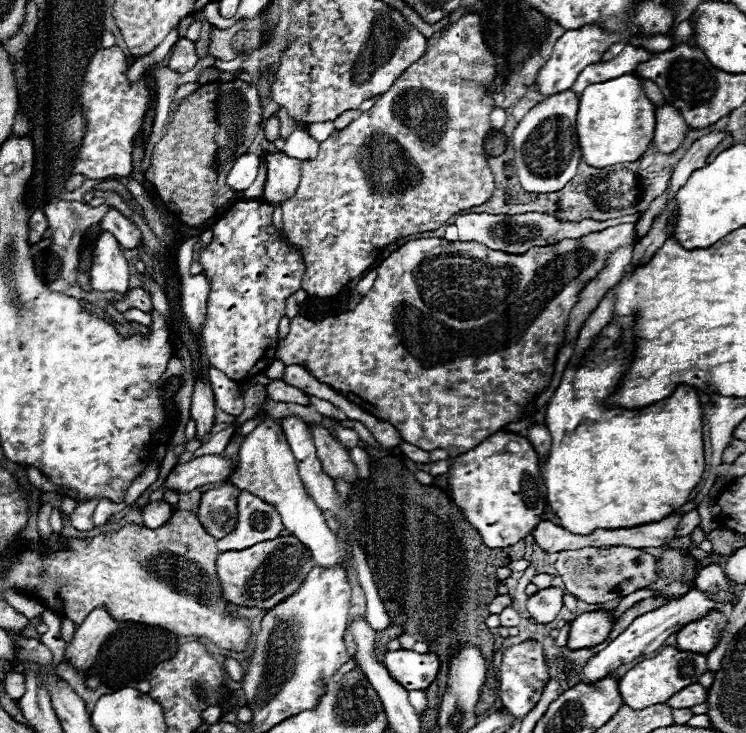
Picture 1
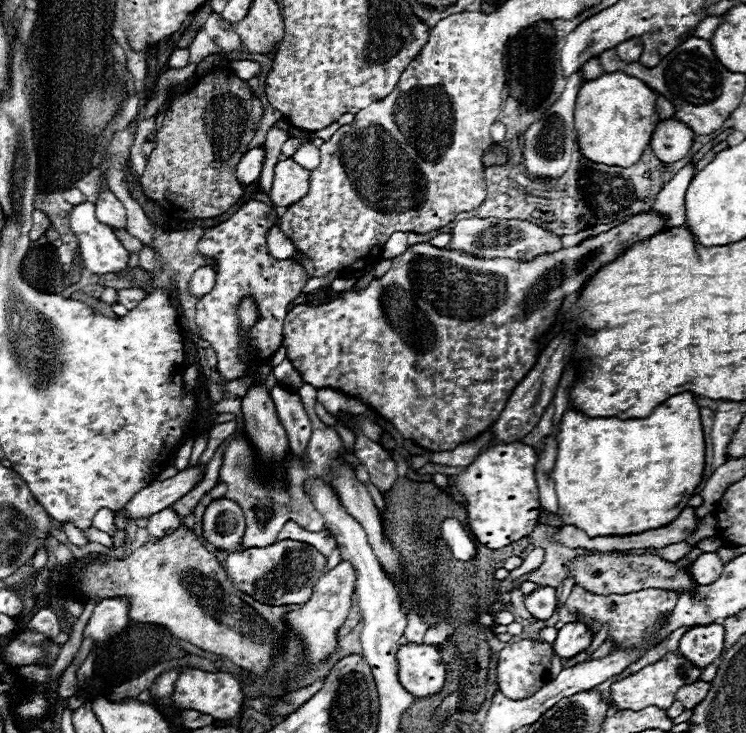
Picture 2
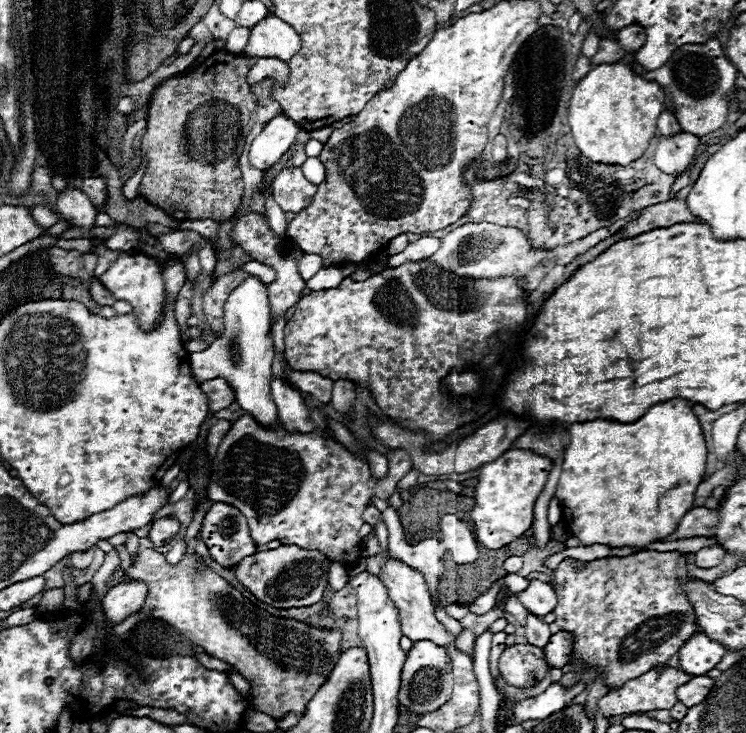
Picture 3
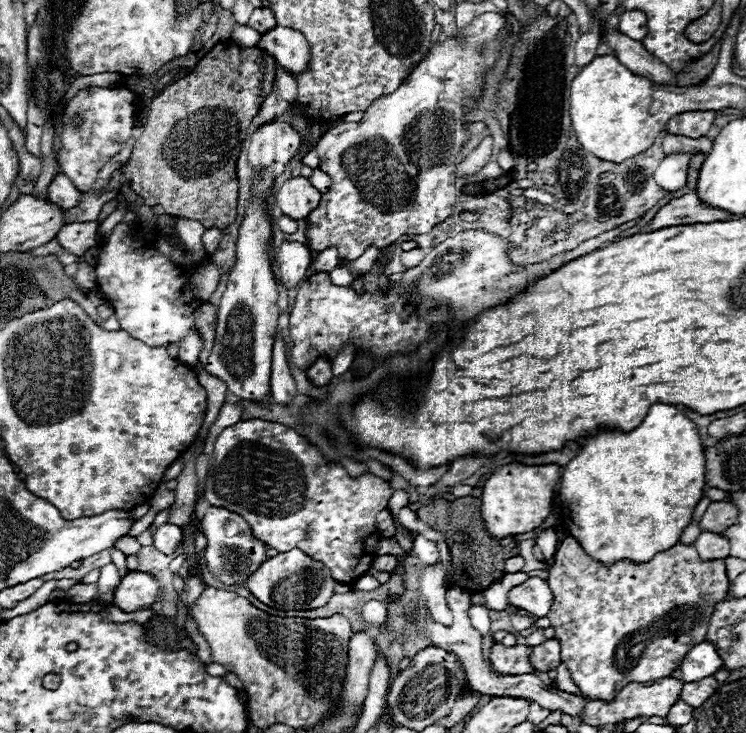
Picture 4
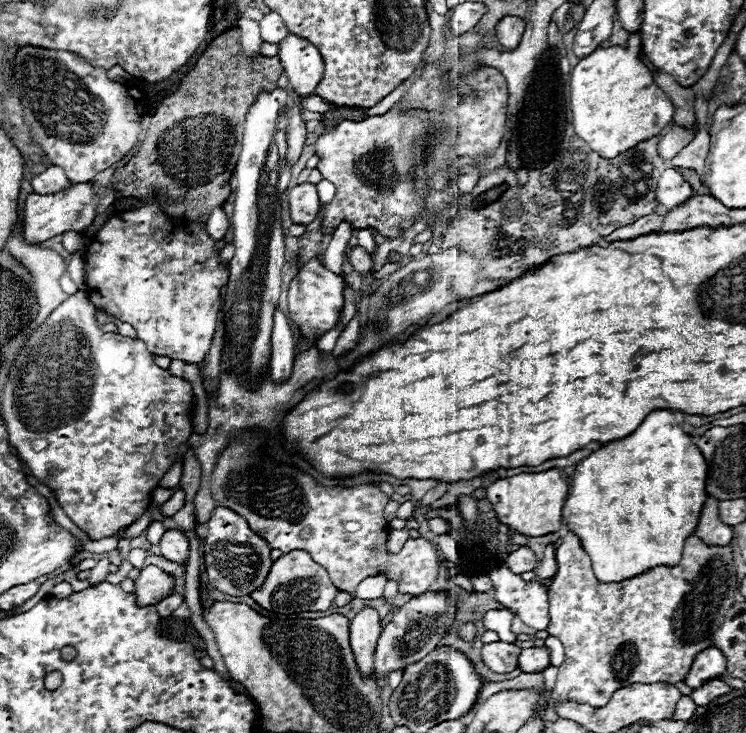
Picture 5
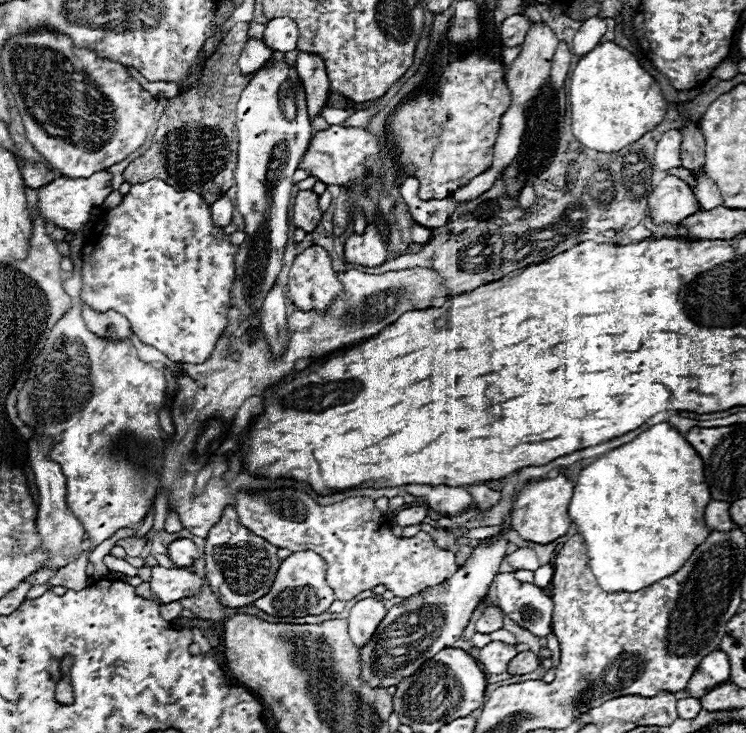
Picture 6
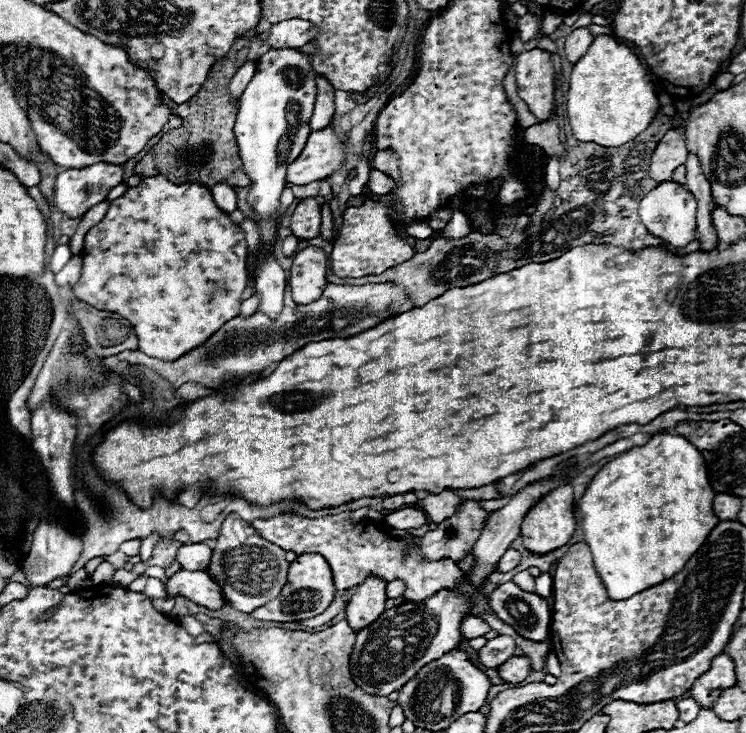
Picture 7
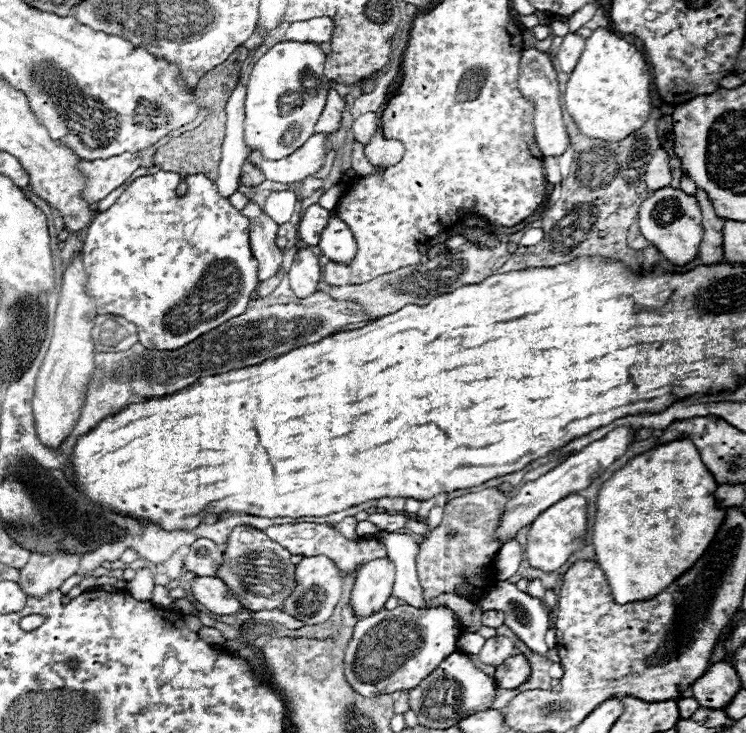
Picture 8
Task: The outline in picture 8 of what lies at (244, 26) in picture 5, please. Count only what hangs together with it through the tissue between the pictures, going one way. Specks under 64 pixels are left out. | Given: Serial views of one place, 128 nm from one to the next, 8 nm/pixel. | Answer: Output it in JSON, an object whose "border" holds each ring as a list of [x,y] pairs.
{"border":[[[238,82],[232,96],[226,104],[226,138],[222,146],[222,160],[218,168],[218,192],[222,196],[230,196],[240,186],[240,170],[250,152],[248,144],[244,142],[244,96],[246,88]]]}

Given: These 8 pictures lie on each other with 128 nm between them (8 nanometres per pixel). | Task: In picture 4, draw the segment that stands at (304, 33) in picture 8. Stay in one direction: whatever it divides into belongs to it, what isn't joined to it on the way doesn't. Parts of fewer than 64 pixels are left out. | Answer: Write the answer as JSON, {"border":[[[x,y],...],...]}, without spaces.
{"border":[[[254,8],[248,26],[254,28],[256,32],[260,32],[260,34],[266,34],[268,30],[276,28],[278,22],[276,22],[276,16],[274,16],[274,12],[270,8]]]}

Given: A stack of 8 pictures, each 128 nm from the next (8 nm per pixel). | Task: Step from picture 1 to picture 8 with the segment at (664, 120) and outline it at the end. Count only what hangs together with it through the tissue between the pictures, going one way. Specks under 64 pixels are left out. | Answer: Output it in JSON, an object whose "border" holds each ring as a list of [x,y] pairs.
{"border":[[[660,188],[650,194],[644,204],[640,206],[640,230],[648,242],[652,242],[662,256],[674,266],[690,264],[700,250],[700,242],[704,236],[702,228],[702,210],[694,196],[688,196],[682,190],[674,188]]]}

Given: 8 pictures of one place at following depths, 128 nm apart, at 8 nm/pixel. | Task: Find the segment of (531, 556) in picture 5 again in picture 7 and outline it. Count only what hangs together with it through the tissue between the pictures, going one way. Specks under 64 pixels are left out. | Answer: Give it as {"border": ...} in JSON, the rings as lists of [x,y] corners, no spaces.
{"border":[[[508,548],[504,552],[504,556],[500,558],[500,562],[496,564],[496,572],[510,572],[520,564],[520,552],[514,548]]]}

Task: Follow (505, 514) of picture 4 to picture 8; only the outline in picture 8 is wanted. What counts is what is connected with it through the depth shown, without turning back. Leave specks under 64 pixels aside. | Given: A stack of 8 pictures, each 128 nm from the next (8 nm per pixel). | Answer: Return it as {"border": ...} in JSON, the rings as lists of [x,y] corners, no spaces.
{"border":[[[570,494],[568,498],[556,502],[548,510],[544,510],[532,524],[528,532],[526,558],[532,568],[542,570],[546,574],[558,570],[568,558],[578,552],[588,538],[588,500],[580,494]]]}

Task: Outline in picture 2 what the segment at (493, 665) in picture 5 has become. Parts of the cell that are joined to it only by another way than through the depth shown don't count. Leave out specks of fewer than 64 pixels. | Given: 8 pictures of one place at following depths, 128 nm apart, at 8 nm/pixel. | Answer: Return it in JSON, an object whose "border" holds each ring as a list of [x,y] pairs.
{"border":[[[520,640],[516,644],[506,646],[498,658],[498,686],[504,696],[512,700],[522,700],[538,692],[550,680],[552,666],[552,648],[548,642],[538,640]]]}

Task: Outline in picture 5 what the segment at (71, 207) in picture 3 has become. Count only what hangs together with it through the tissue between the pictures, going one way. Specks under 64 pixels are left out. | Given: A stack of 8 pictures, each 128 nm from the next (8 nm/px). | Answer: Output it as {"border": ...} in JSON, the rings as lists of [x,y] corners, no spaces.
{"border":[[[50,166],[48,170],[44,170],[32,178],[32,190],[36,194],[54,194],[54,192],[64,190],[68,184],[70,182],[68,182],[64,170],[60,170],[58,166]]]}

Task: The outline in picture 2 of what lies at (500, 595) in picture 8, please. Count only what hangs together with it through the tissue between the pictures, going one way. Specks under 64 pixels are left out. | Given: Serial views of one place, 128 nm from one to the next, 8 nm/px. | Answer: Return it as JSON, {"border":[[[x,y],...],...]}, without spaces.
{"border":[[[538,586],[526,596],[524,606],[536,620],[548,620],[556,612],[556,602],[558,598],[552,586]]]}

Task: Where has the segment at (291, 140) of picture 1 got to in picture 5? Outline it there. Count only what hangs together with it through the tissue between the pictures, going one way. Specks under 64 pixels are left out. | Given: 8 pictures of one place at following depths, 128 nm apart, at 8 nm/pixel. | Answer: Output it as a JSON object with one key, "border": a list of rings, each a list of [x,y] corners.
{"border":[[[322,180],[320,184],[316,184],[316,190],[318,190],[318,194],[320,194],[320,202],[322,204],[328,204],[332,198],[334,198],[334,186],[328,182],[328,180]]]}

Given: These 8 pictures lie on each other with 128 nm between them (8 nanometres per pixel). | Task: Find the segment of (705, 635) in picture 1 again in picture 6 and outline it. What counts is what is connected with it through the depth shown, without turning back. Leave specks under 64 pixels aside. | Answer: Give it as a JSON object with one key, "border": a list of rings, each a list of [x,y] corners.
{"border":[[[720,650],[702,658],[698,670],[692,674],[686,690],[692,698],[702,698],[712,690],[712,686],[720,686],[730,680],[730,662],[728,656]]]}

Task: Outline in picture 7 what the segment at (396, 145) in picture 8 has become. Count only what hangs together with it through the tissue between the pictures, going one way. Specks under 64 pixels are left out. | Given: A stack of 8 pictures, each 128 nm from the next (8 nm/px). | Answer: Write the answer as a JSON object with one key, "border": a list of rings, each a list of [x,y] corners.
{"border":[[[376,150],[374,156],[372,156],[372,168],[382,170],[384,174],[388,174],[394,180],[400,178],[400,174],[398,174],[398,158],[396,158],[394,150]]]}

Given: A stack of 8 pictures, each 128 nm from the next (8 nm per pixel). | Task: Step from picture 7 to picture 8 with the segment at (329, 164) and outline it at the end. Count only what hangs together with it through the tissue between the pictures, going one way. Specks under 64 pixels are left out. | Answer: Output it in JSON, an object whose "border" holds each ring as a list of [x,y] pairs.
{"border":[[[314,134],[308,142],[304,142],[304,146],[300,146],[300,150],[294,150],[288,158],[266,160],[260,154],[260,150],[252,150],[248,154],[248,162],[258,170],[262,170],[266,180],[292,184],[296,180],[310,176],[324,164],[326,156],[324,144],[326,144],[326,134]]]}

